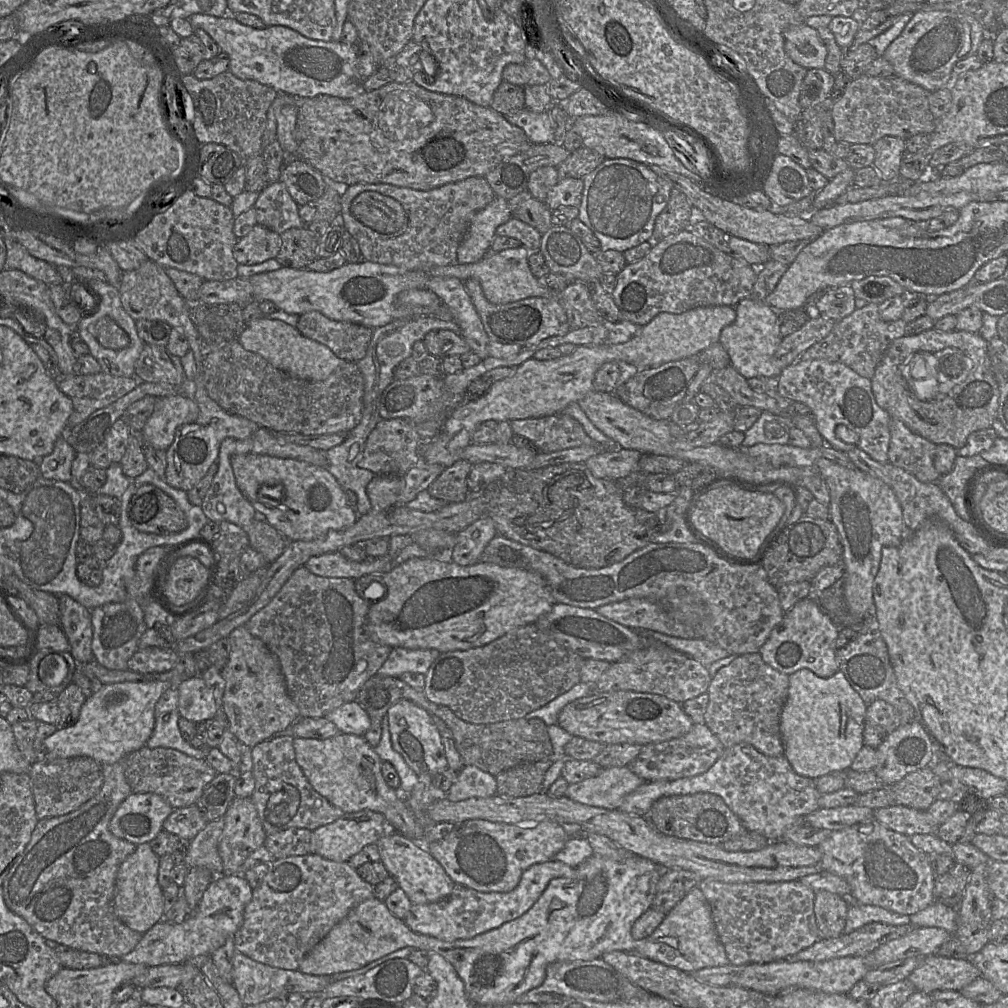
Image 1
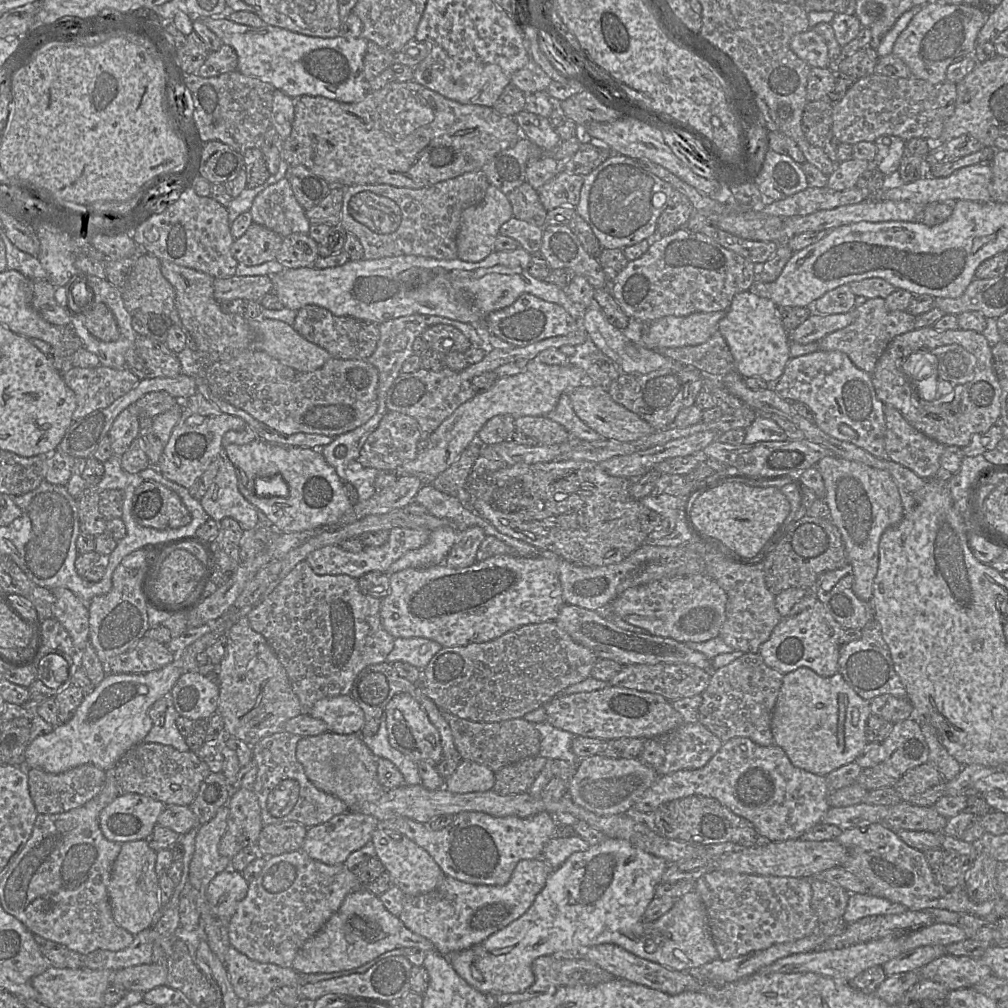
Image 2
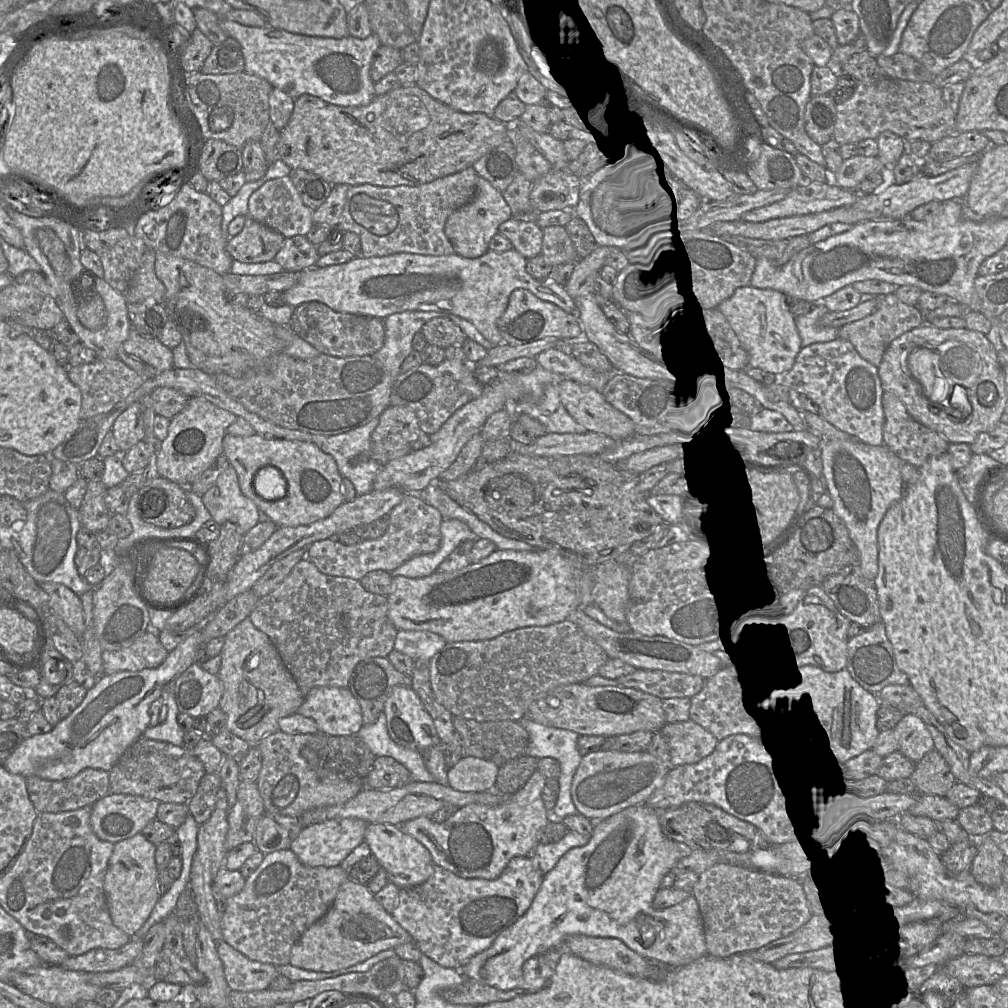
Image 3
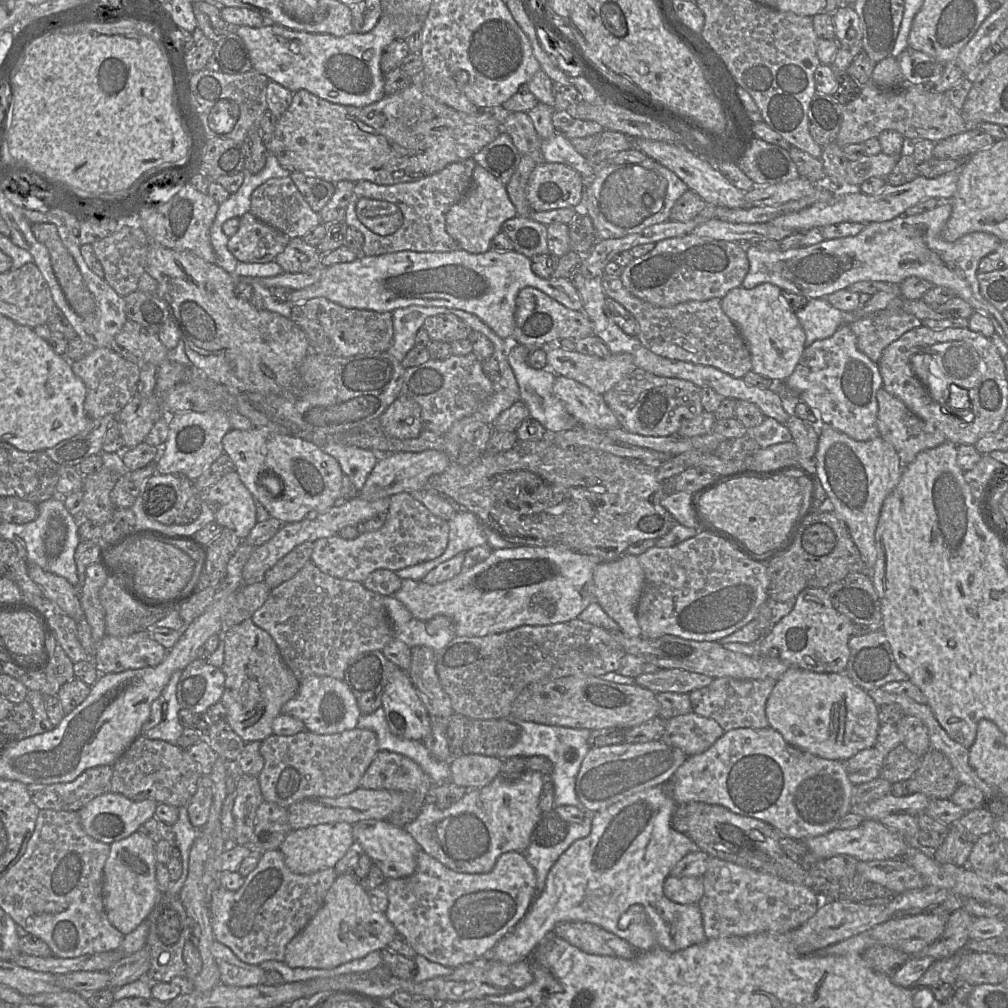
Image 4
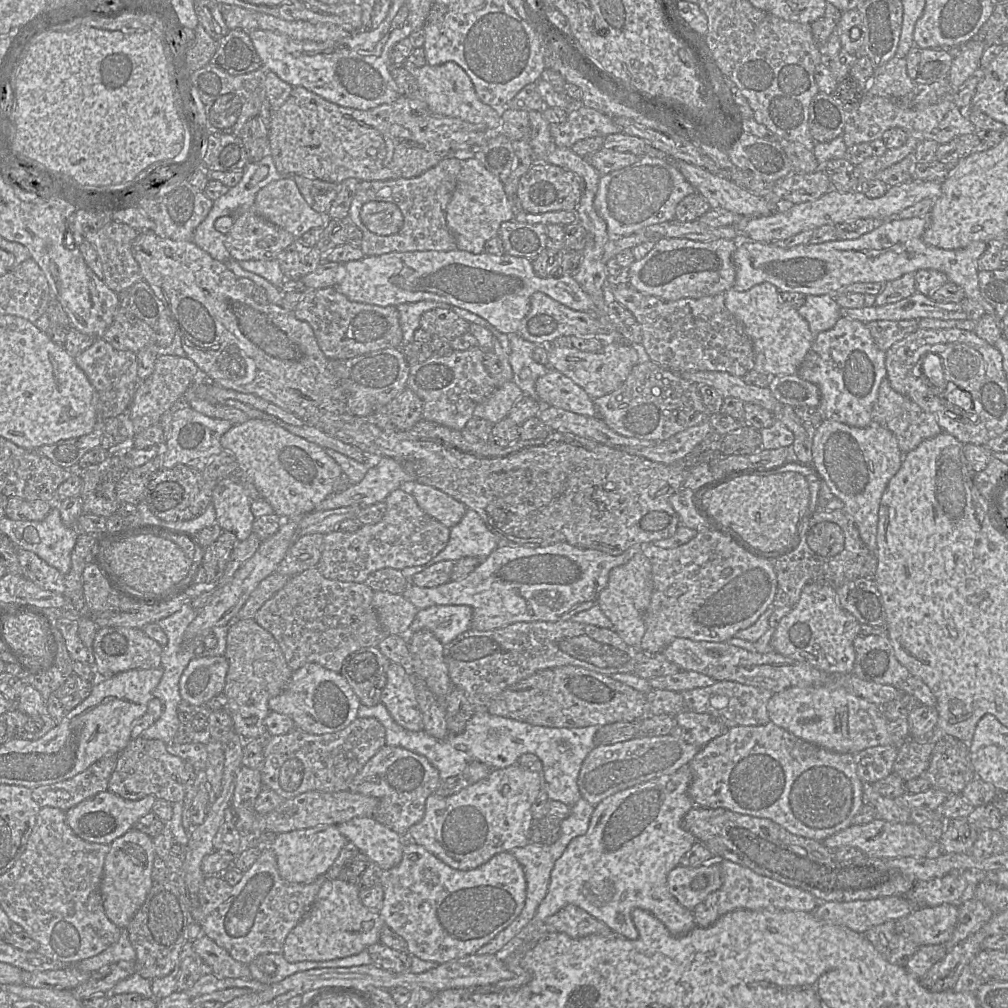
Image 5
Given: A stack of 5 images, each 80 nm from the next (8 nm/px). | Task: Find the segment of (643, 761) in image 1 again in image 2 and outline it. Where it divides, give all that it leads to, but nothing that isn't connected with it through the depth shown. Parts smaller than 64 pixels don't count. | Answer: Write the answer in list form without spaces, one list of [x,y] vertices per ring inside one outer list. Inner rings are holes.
[[[684,722],[668,733],[649,739],[638,759],[654,769],[659,776],[664,776],[679,770],[704,767],[722,745],[723,742],[701,722]]]

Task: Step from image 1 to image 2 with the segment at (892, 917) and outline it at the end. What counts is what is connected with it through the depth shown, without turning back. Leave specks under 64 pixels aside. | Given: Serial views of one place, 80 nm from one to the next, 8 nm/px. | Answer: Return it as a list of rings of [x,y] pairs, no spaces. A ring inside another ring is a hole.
[[[854,893],[850,894],[843,920],[846,925],[849,925],[867,916],[899,914],[906,910],[907,907],[903,904],[894,903],[885,898],[868,893]]]

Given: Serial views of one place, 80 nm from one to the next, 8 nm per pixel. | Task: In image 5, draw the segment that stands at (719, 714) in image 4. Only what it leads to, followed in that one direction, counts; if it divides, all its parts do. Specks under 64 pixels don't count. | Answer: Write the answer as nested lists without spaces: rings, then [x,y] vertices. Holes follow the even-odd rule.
[[[716,681],[708,687],[694,688],[681,693],[687,710],[710,714],[719,719],[726,728],[735,726],[760,726],[770,719],[767,704],[773,692],[764,688],[744,685],[734,681]]]

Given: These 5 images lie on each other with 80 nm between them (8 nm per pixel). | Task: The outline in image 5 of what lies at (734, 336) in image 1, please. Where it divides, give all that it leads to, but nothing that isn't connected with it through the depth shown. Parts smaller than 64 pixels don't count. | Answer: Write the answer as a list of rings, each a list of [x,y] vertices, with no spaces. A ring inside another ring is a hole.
[[[768,282],[744,292],[731,288],[725,295],[726,308],[739,321],[752,342],[754,370],[771,376],[796,374],[815,340],[808,322],[798,310],[786,303],[779,290]]]

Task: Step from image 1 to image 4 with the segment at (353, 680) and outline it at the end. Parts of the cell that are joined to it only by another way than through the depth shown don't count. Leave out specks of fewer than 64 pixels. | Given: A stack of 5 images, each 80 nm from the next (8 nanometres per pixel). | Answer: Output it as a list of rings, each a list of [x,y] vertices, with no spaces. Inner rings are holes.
[[[310,561],[291,579],[272,589],[251,619],[273,638],[285,664],[299,681],[311,676],[343,680],[346,667],[354,657],[368,651],[382,651],[394,638],[383,597],[365,588],[361,582],[329,576]]]

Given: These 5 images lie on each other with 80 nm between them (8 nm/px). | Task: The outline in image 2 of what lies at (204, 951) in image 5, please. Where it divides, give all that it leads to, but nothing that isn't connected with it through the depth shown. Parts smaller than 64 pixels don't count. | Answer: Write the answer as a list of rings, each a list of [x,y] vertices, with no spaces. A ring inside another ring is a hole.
[[[232,945],[226,953],[224,965],[234,992],[243,1005],[262,1003],[270,999],[279,987],[300,987],[307,983],[292,967],[283,968],[250,959]]]

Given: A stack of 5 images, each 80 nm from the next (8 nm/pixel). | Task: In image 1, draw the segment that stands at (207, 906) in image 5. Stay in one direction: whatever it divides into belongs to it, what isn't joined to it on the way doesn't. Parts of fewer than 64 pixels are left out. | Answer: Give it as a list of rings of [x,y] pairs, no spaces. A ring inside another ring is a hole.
[[[317,854],[275,859],[262,883],[253,889],[241,927],[234,934],[235,949],[272,967],[298,970],[304,957],[359,903],[374,898],[374,886],[364,881],[348,862],[334,862]]]

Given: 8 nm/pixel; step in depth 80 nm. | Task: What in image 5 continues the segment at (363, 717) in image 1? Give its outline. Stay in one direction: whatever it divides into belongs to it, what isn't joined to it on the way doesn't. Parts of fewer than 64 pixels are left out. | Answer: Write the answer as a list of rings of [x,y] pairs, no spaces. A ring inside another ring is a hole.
[[[308,663],[293,671],[286,689],[268,702],[270,711],[289,716],[296,729],[322,735],[338,732],[358,717],[361,703],[353,689],[342,676],[316,663]]]

